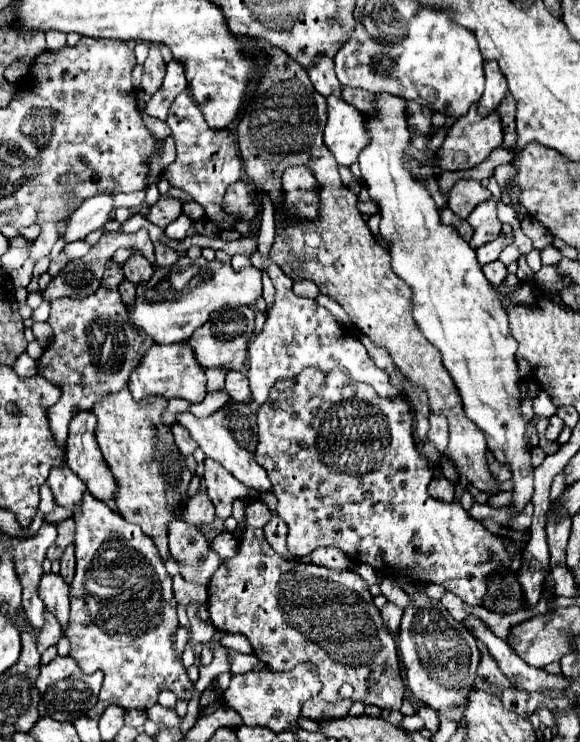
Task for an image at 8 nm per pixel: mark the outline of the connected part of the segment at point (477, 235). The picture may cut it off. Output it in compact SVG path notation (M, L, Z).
M492 196L486 202L478 204L474 208L474 212L466 218L468 224L474 228L474 236L470 240L470 246L472 248L480 248L482 244L494 240L500 234L502 222L498 220L496 206L498 206L498 200Z

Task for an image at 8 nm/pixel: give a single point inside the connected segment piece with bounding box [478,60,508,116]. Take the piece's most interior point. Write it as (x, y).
(496, 88)

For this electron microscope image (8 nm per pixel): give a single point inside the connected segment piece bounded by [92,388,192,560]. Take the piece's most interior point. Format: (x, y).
(152, 477)

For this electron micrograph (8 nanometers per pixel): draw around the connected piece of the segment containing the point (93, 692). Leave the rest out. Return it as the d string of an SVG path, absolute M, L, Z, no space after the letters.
M56 656L50 664L40 668L36 686L40 692L40 702L38 702L40 716L50 716L60 722L74 722L78 716L82 716L90 708L94 708L94 704L98 700L100 686L102 686L102 672L84 674L70 656L64 656L64 658Z

